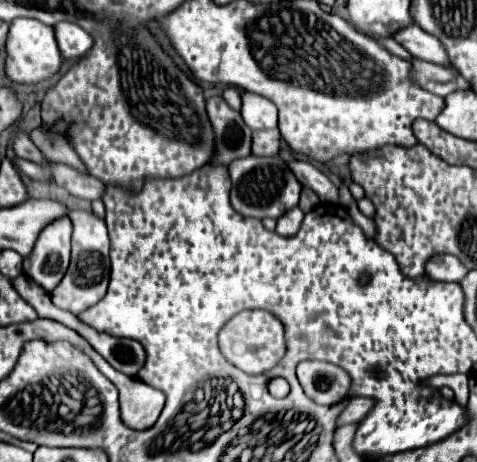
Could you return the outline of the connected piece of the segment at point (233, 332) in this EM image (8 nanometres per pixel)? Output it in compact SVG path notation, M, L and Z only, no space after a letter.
M244 310L238 312L218 334L220 352L224 358L234 364L236 368L242 368L242 372L248 374L264 374L272 370L286 352L286 338L284 338L284 324L266 310Z

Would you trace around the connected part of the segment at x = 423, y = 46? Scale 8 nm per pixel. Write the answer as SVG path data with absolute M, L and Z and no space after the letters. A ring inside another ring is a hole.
M412 24L406 30L396 32L394 40L398 44L402 44L412 56L418 56L426 62L432 62L432 64L438 64L444 68L452 68L456 72L454 64L450 64L450 60L448 60L448 54L444 54L440 40L436 40L436 36L424 32L420 26Z

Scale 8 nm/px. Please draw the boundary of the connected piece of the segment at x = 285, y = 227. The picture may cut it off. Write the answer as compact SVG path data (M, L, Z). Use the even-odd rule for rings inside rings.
M300 206L288 210L284 216L278 218L276 232L278 232L278 234L296 234L298 228L300 228L300 224L302 224L302 218L304 218L304 214L302 214Z

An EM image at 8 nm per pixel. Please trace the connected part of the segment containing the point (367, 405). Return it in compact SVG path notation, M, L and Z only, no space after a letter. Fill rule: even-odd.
M350 398L346 408L340 412L336 426L346 426L346 424L356 424L364 418L364 414L368 414L368 410L372 408L372 400L370 398Z

